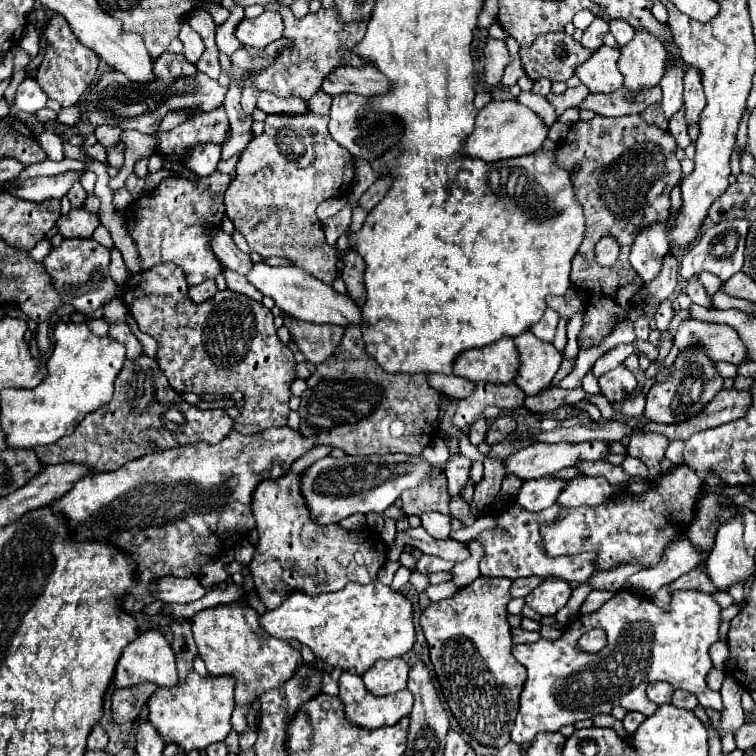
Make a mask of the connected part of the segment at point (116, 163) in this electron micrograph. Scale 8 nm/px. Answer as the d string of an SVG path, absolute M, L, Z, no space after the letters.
M118 143L114 147L108 147L108 165L110 167L120 167L124 163L124 147Z

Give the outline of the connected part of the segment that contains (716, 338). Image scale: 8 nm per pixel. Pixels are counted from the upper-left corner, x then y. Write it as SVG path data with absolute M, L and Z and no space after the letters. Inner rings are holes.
M688 319L678 327L674 345L678 351L702 349L712 361L728 361L738 365L746 359L746 349L732 327L704 323L698 319Z

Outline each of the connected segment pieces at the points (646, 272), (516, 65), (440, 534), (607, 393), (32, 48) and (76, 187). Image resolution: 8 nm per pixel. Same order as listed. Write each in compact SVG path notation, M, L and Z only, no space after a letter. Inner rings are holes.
M652 225L644 229L640 237L636 237L636 245L630 253L630 263L640 273L644 283L650 283L658 277L662 269L662 259L668 253L668 249L668 235L666 229L660 229L660 225Z
M508 37L506 45L508 45L508 53L510 53L510 63L504 69L502 85L512 87L524 75L524 67L522 67L522 59L520 59L520 45L518 45L518 41L512 39L512 37Z
M428 511L428 513L422 513L420 515L422 519L422 527L436 539L444 539L450 535L450 515L442 515L442 513L434 513L434 511Z
M616 367L612 371L608 371L606 375L602 375L598 379L600 391L602 395L610 401L610 403L620 403L626 397L630 397L636 389L636 377L626 369L626 367Z
M28 25L28 27L26 27L26 33L24 33L22 41L20 41L20 47L22 47L28 55L32 55L32 57L38 55L38 31L36 31L34 25Z
M76 181L76 183L70 187L70 191L68 191L66 197L70 199L72 207L82 207L82 203L84 203L84 199L86 199L86 191L84 191L84 187L80 185L80 181Z

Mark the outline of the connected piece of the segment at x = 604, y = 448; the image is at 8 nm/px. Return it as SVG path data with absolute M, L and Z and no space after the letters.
M588 441L580 445L532 443L504 459L504 473L506 477L516 475L522 481L540 479L548 473L552 475L558 469L572 467L576 463L576 457L596 461L596 459L604 459L606 455L608 455L608 445L600 441Z

